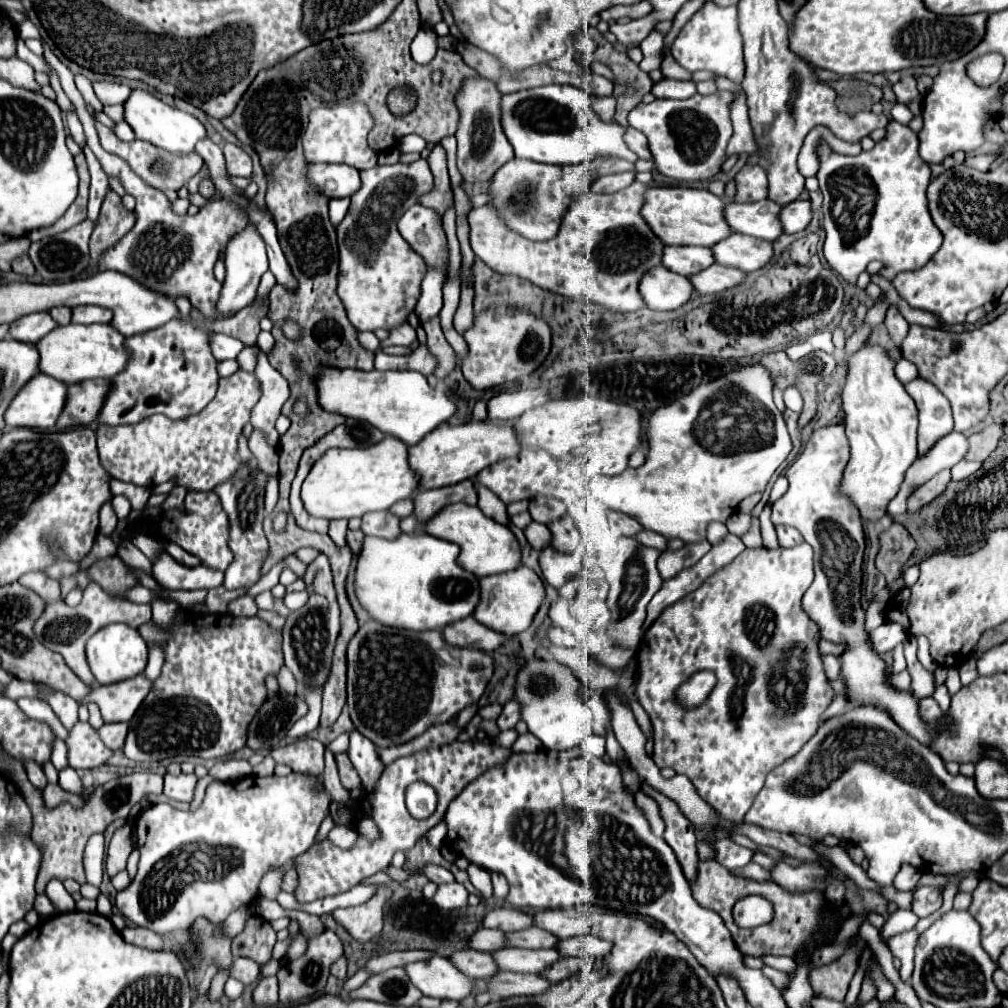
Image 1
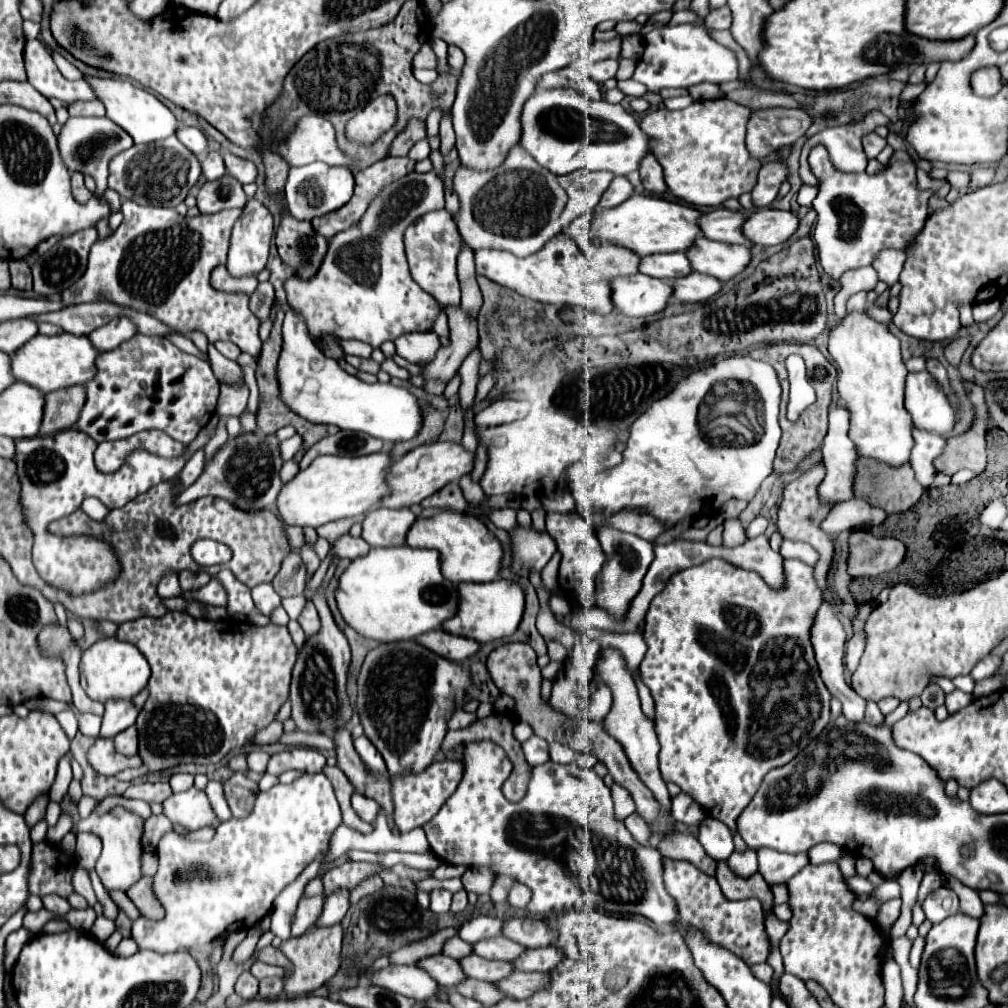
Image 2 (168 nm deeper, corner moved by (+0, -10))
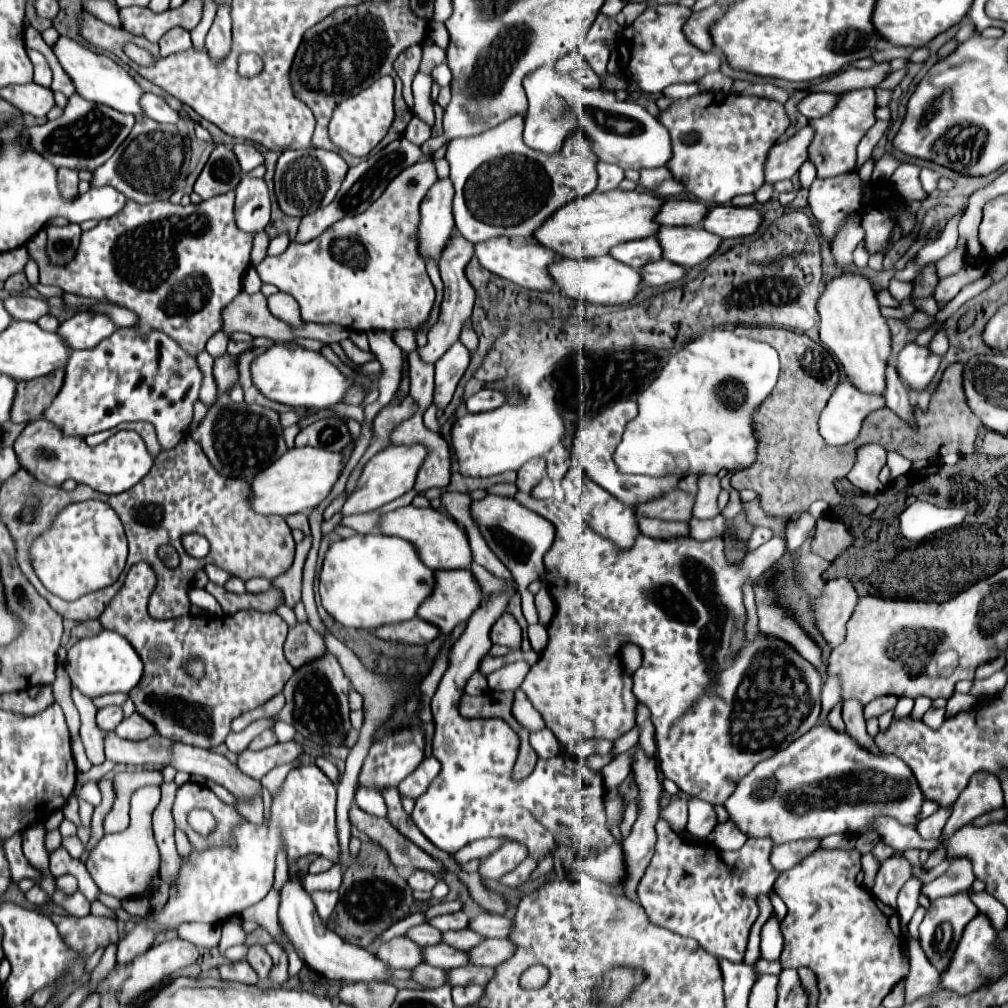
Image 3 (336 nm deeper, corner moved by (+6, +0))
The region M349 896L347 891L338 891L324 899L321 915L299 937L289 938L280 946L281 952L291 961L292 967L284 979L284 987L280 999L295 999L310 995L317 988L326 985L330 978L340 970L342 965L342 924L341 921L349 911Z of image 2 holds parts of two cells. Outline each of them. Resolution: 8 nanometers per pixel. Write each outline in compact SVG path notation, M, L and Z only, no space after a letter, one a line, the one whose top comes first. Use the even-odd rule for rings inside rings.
M338 891L329 898L324 899L321 915L312 924L313 927L331 927L341 923L349 911L349 896L347 891Z
M341 923L334 924L331 927L313 927L311 925L303 935L283 941L280 950L291 961L292 967L284 979L284 987L279 998L295 999L303 997L326 985L342 965L343 935Z

